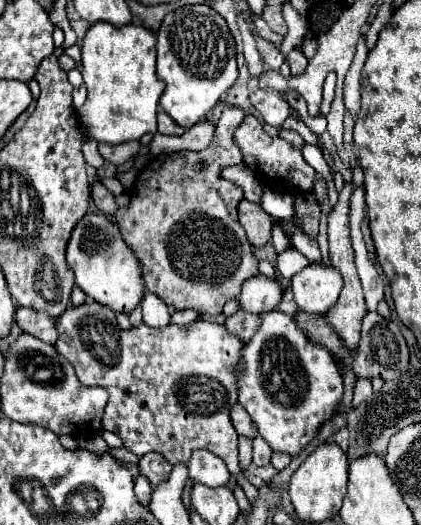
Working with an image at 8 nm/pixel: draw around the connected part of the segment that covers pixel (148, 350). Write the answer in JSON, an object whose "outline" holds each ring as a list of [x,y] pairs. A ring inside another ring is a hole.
{"outline":[[[86,299],[86,303],[80,307],[68,307],[56,319],[56,327],[60,331],[56,351],[72,363],[78,379],[88,387],[108,389],[110,401],[106,405],[102,425],[106,431],[118,435],[124,441],[126,449],[130,449],[138,457],[156,451],[172,465],[188,465],[192,451],[208,449],[228,465],[228,471],[236,477],[249,502],[254,503],[258,490],[244,477],[238,465],[238,433],[230,421],[230,409],[238,403],[236,373],[240,371],[244,341],[228,333],[224,325],[204,319],[196,321],[188,329],[178,325],[154,329],[142,323],[140,327],[134,327],[130,331],[122,331],[116,323],[114,311],[96,303],[94,299]]]}

